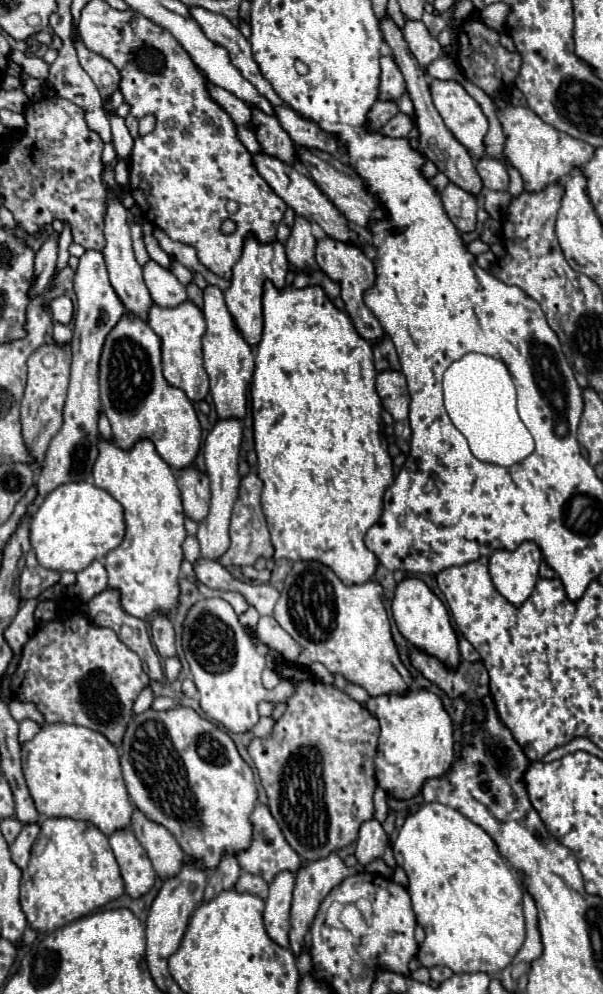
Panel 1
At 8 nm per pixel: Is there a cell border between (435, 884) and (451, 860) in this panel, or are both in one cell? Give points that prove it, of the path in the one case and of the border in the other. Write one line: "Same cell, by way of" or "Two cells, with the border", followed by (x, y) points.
Same cell, by way of (447, 872)

